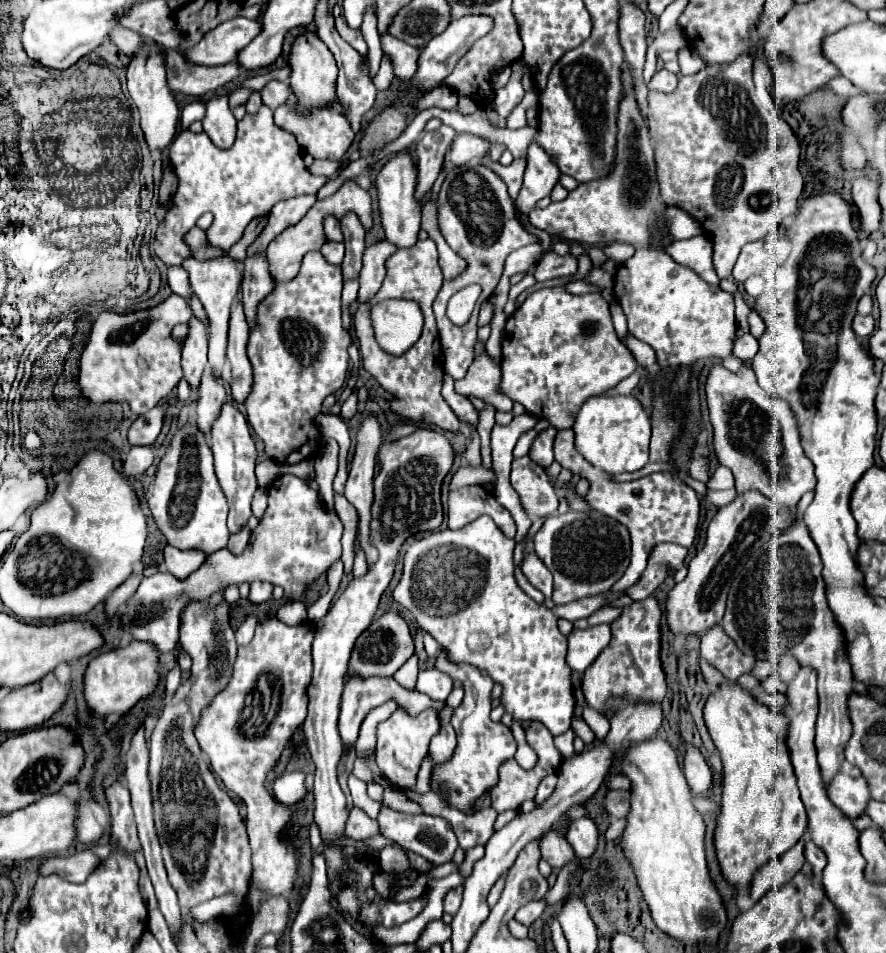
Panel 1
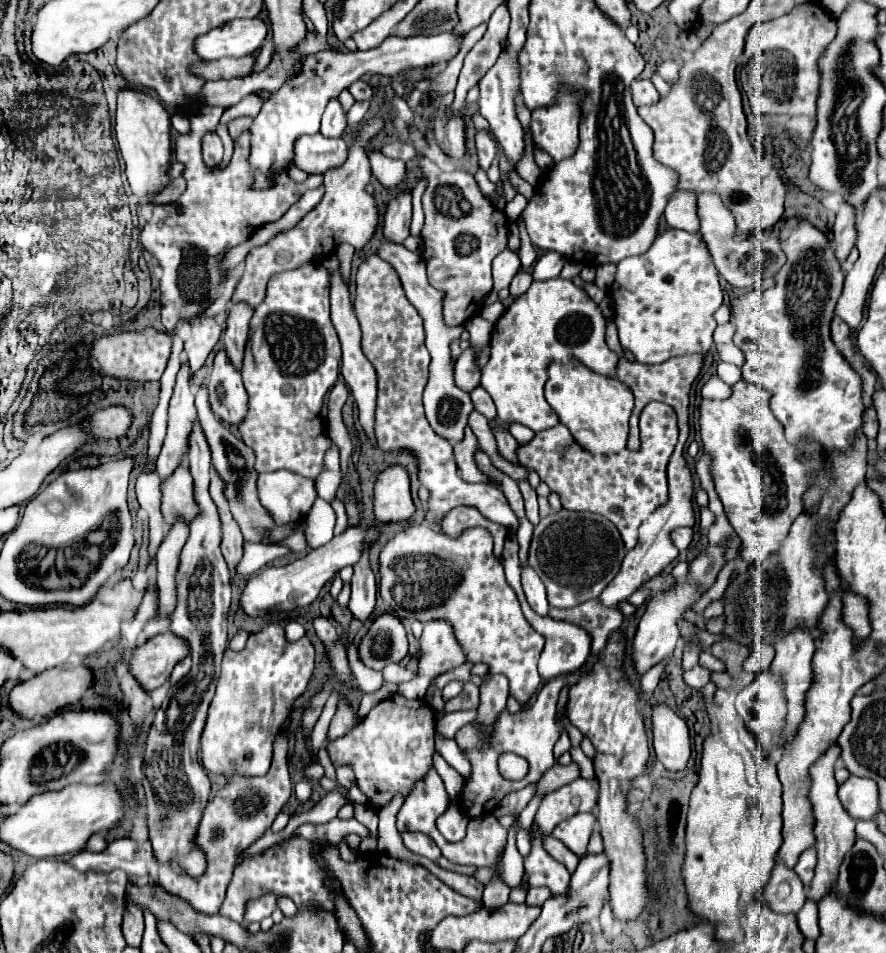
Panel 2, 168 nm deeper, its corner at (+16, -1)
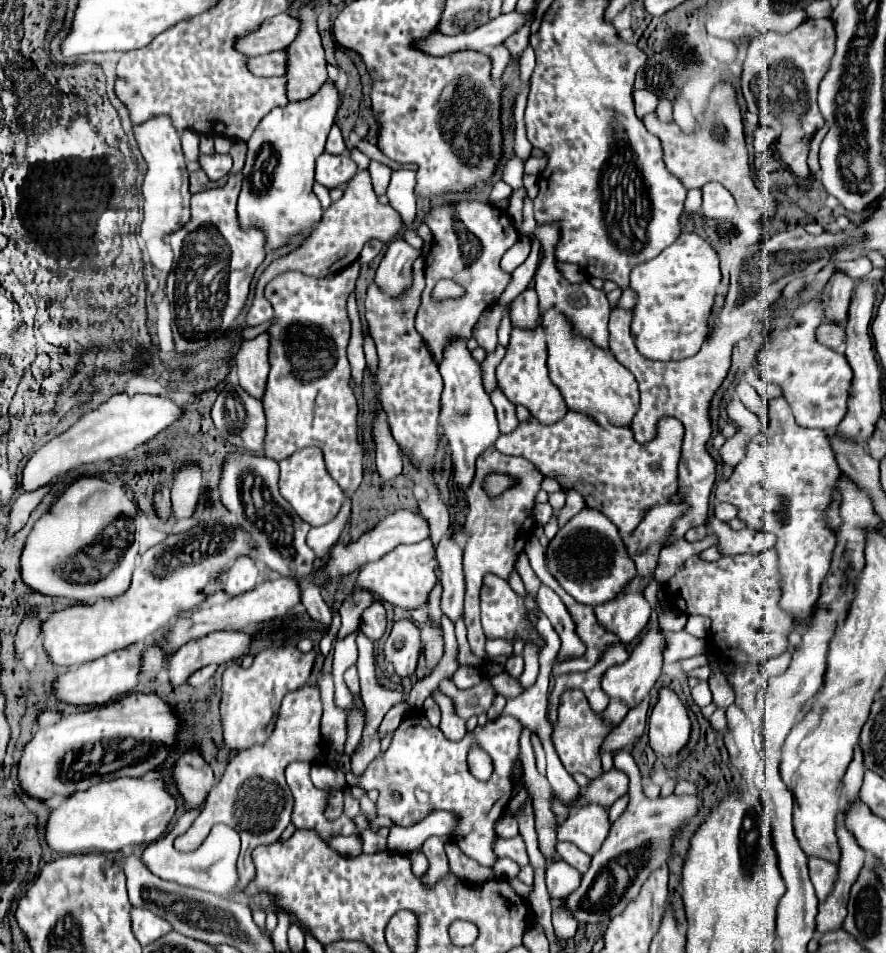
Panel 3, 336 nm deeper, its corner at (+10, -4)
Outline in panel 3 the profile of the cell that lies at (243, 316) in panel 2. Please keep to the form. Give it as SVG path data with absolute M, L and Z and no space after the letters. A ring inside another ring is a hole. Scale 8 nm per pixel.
M258 334L252 340L242 340L234 354L240 386L254 398L262 398L268 376L268 334Z

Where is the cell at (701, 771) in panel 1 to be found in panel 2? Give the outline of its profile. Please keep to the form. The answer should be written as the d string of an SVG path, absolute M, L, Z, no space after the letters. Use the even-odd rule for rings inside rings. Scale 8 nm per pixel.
M668 705L652 709L652 735L656 759L668 771L682 771L690 757L690 731L682 717Z

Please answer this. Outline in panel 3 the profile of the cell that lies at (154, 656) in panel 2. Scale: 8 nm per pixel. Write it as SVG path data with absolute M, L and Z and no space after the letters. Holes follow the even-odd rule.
M212 632L190 644L184 644L166 660L168 676L174 688L184 684L190 674L208 664L226 664L246 654L250 636L246 632Z

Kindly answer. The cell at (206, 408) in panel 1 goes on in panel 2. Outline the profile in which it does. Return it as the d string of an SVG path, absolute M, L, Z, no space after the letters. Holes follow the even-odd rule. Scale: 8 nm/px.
M194 427L190 435L188 451L190 473L194 479L194 501L198 515L190 521L190 537L180 555L180 567L176 575L178 583L178 605L172 613L170 631L184 637L192 645L192 669L188 677L172 685L164 703L156 709L154 725L148 735L144 755L144 777L146 777L146 799L148 799L148 831L158 861L178 859L188 875L198 877L206 869L204 853L192 845L200 813L210 799L210 779L200 761L200 735L206 725L208 705L216 691L220 677L220 661L228 643L228 609L230 609L230 571L220 553L222 523L216 503L210 497L210 449L204 441L200 427Z

